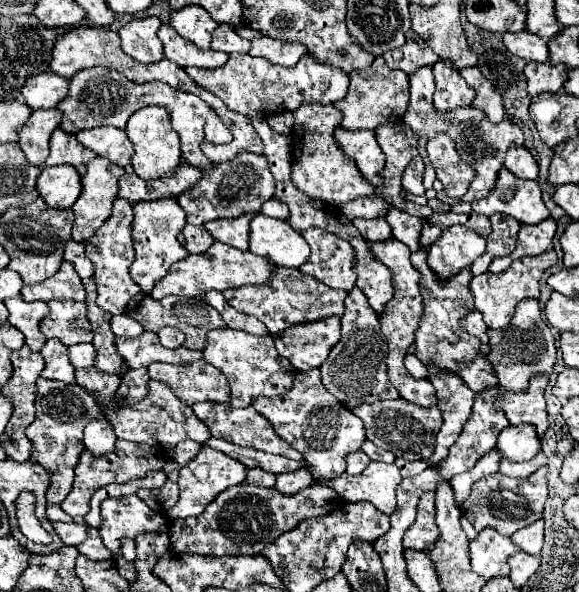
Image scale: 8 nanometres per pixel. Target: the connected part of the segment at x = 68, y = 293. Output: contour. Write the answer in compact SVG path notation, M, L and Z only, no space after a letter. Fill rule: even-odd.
M63 262L59 272L55 276L51 276L49 280L39 282L39 284L31 284L31 286L23 286L21 296L27 302L35 302L35 300L49 302L55 298L81 302L81 300L85 300L85 288L81 284L81 278L77 276L73 264Z

